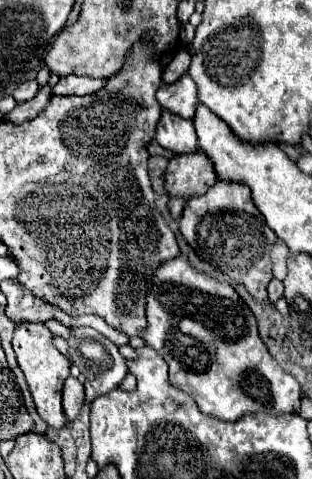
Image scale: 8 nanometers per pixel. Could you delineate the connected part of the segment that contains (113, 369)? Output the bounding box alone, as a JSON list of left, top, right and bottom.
[68,328,126,400]

